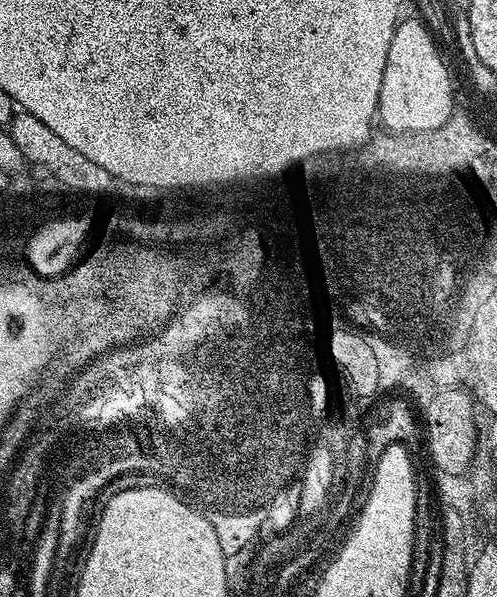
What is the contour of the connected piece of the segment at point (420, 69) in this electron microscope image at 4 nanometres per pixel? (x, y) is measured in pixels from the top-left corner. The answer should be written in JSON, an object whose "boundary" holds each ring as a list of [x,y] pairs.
{"boundary":[[[407,17],[395,26],[393,41],[389,41],[389,57],[385,57],[385,73],[381,77],[381,93],[379,94],[378,122],[388,132],[401,134],[422,133],[429,129],[438,129],[449,121],[452,112],[457,107],[457,91],[453,88],[453,80],[443,75],[443,70],[449,66],[447,59],[439,56],[439,47],[431,36],[431,31],[422,18]]]}

